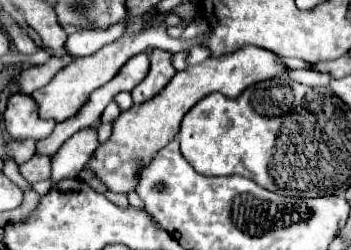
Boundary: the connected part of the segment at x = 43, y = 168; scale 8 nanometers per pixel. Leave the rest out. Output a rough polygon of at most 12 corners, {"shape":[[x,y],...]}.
{"shape":[[34,155],[18,167],[28,183],[51,177],[50,156]]}

